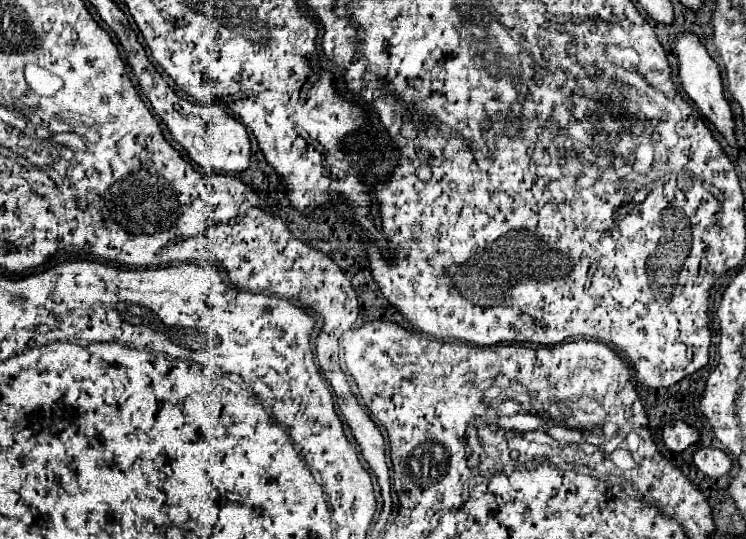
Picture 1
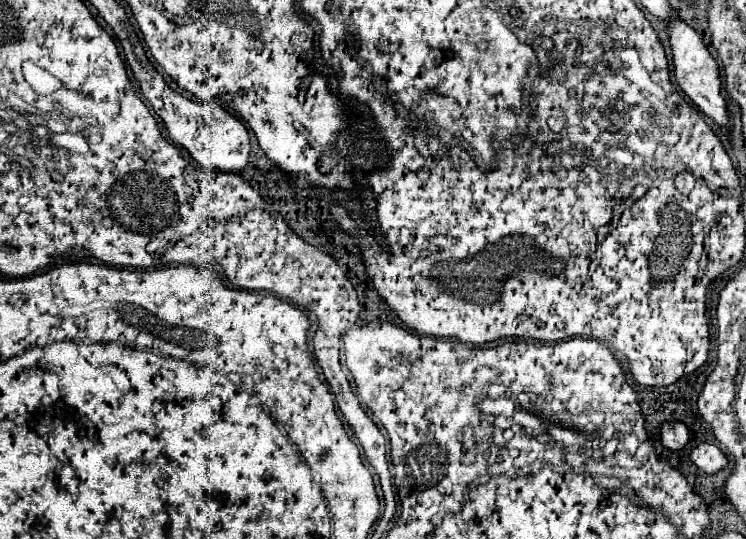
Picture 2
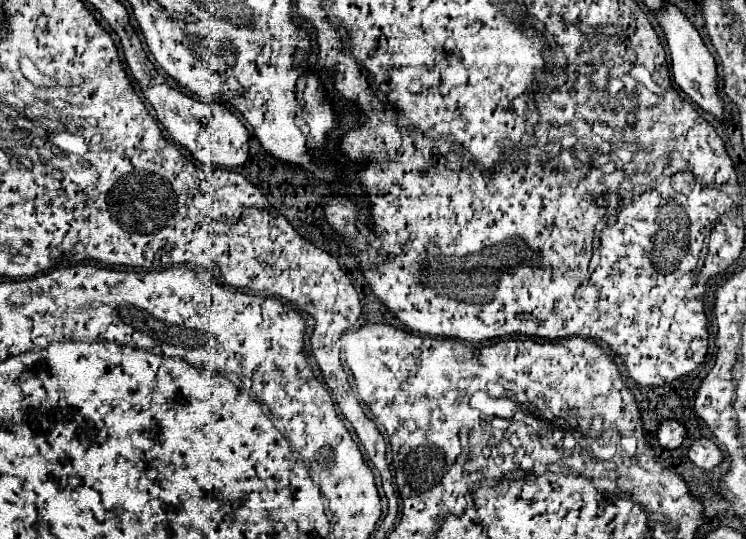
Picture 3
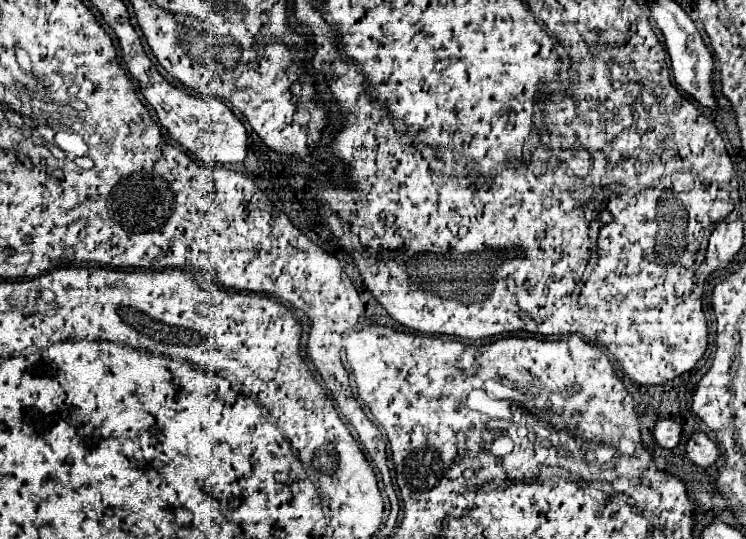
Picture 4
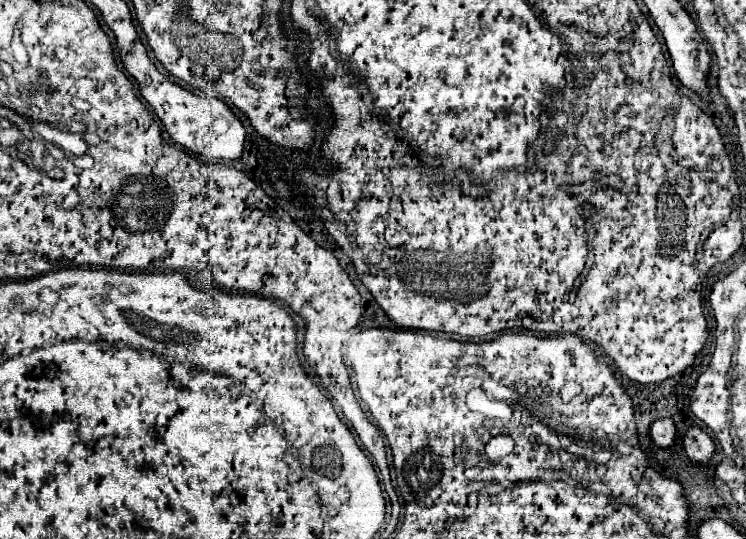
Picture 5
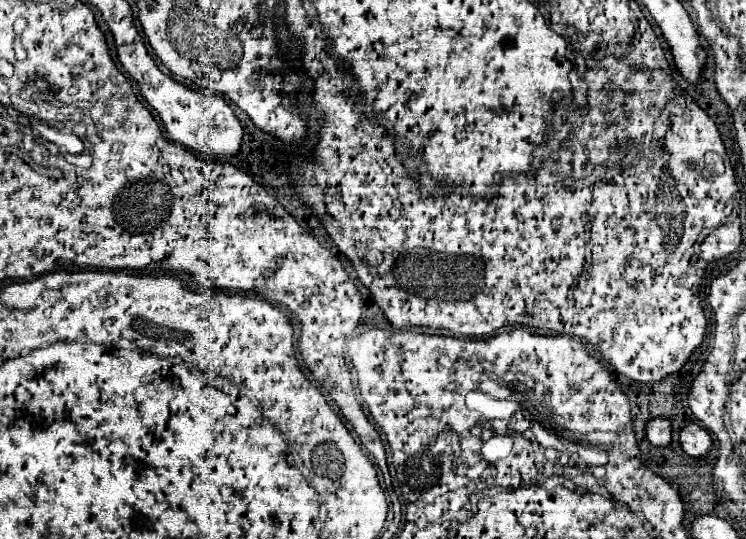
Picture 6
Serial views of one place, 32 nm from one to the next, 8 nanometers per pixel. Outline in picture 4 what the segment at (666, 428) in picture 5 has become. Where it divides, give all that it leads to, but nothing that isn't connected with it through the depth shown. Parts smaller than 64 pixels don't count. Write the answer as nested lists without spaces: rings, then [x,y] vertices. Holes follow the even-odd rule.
[[[672,418],[660,420],[654,426],[654,438],[662,448],[676,448],[680,444],[680,434],[682,434],[682,426]]]

